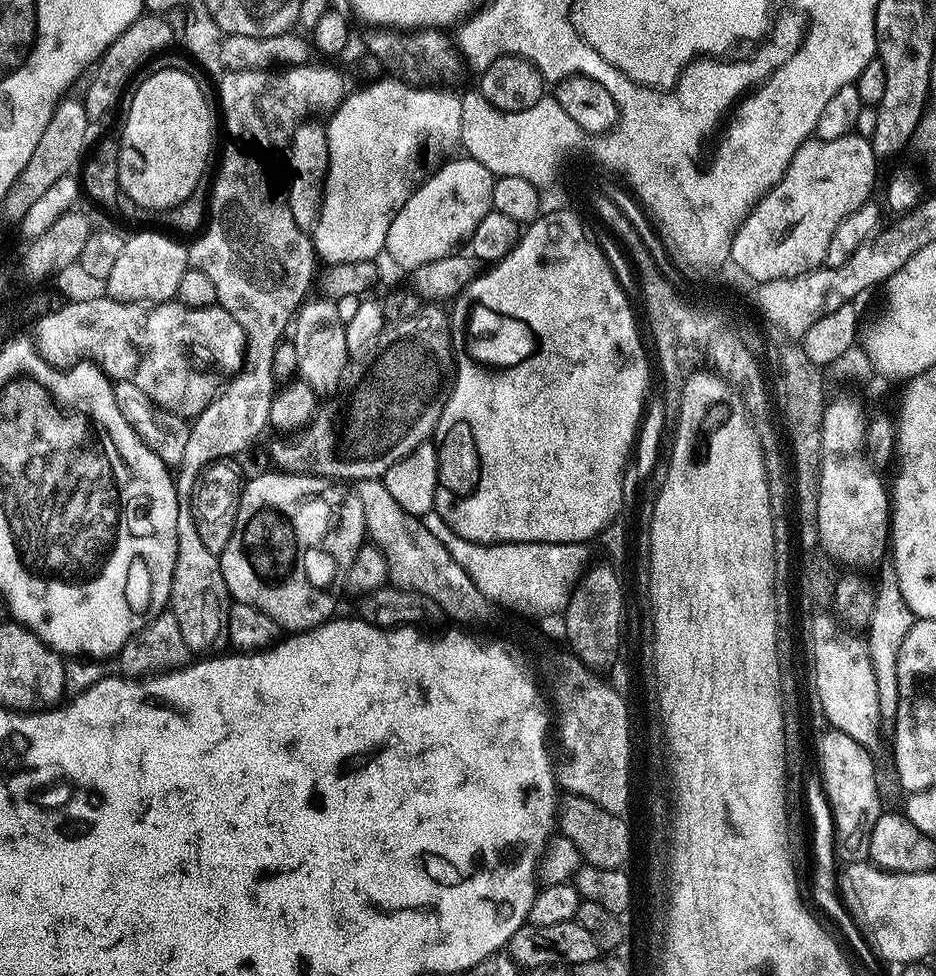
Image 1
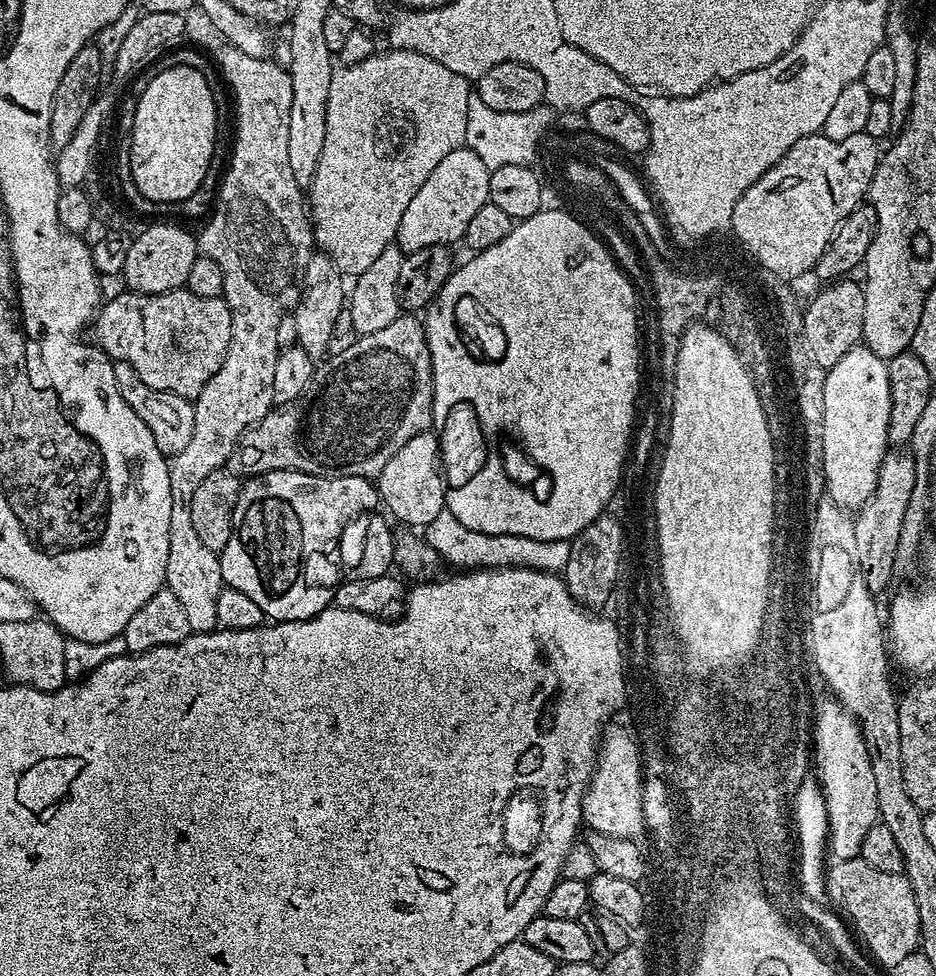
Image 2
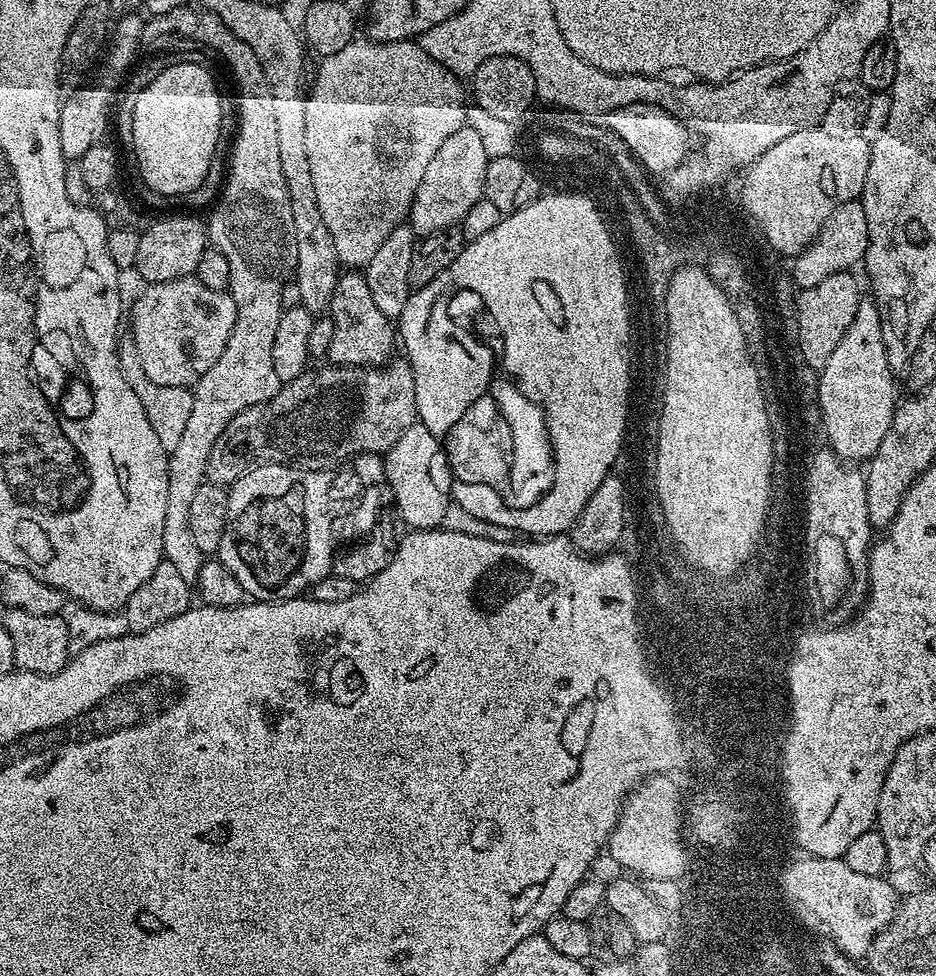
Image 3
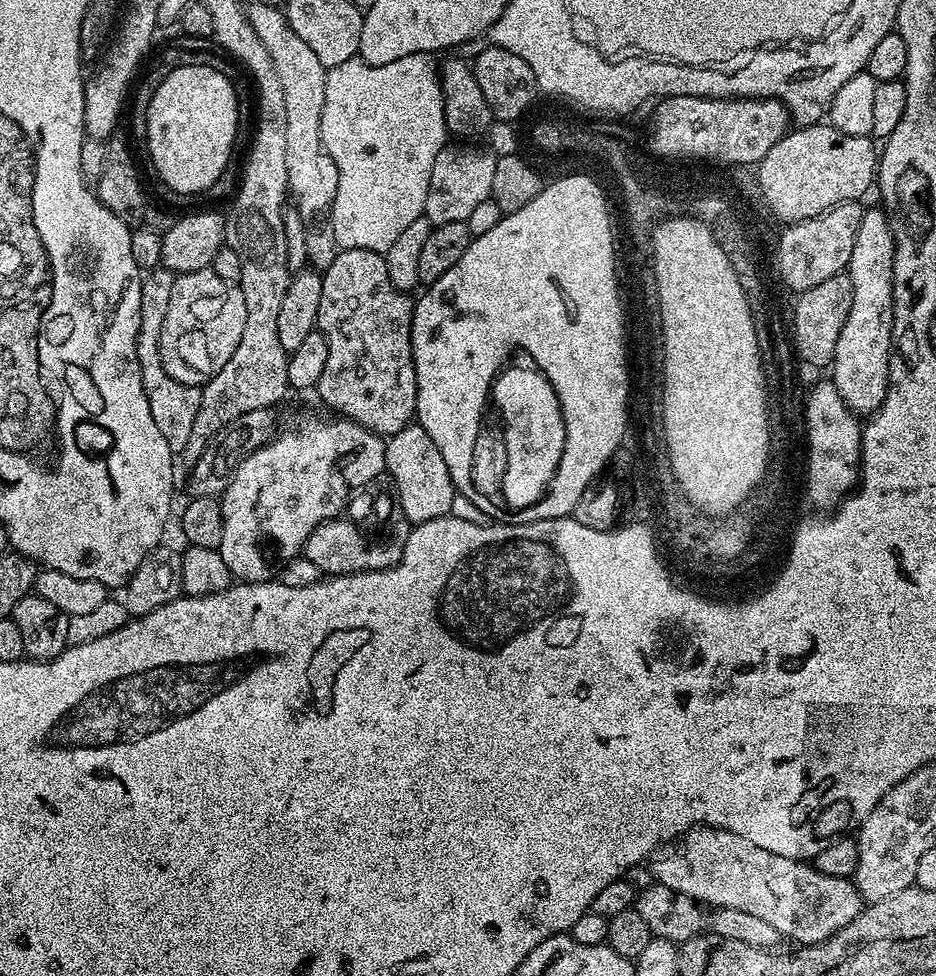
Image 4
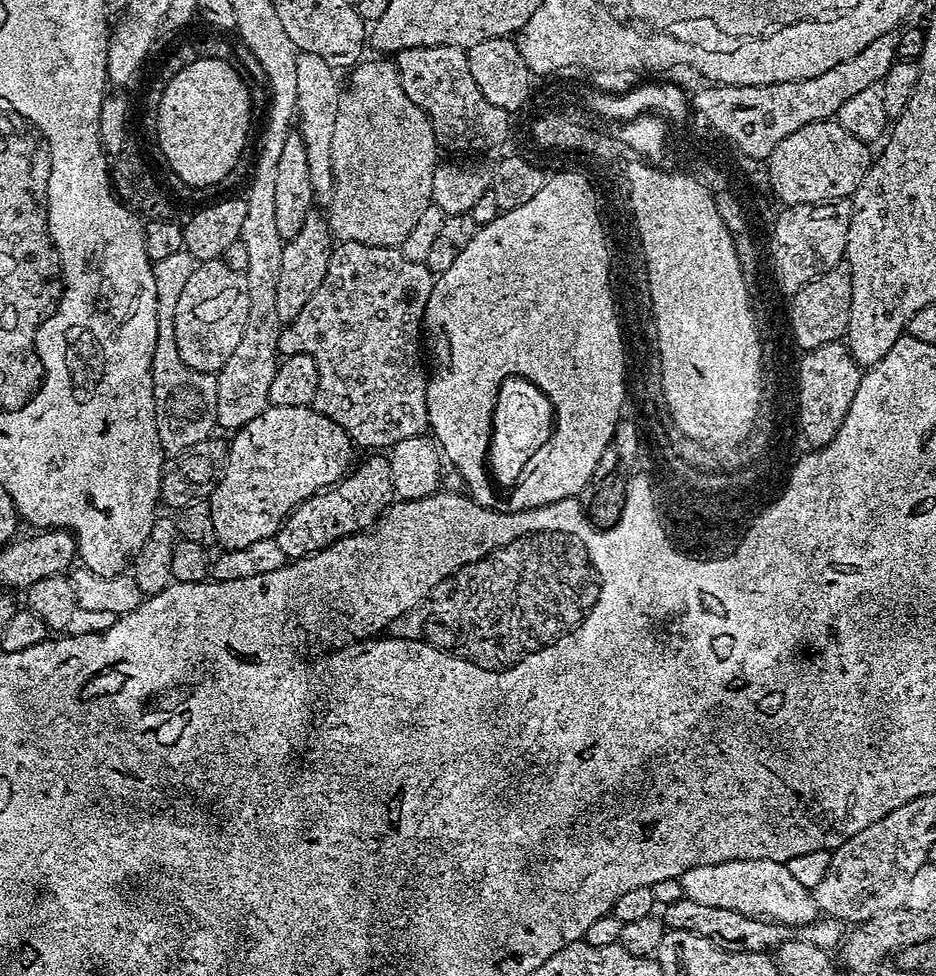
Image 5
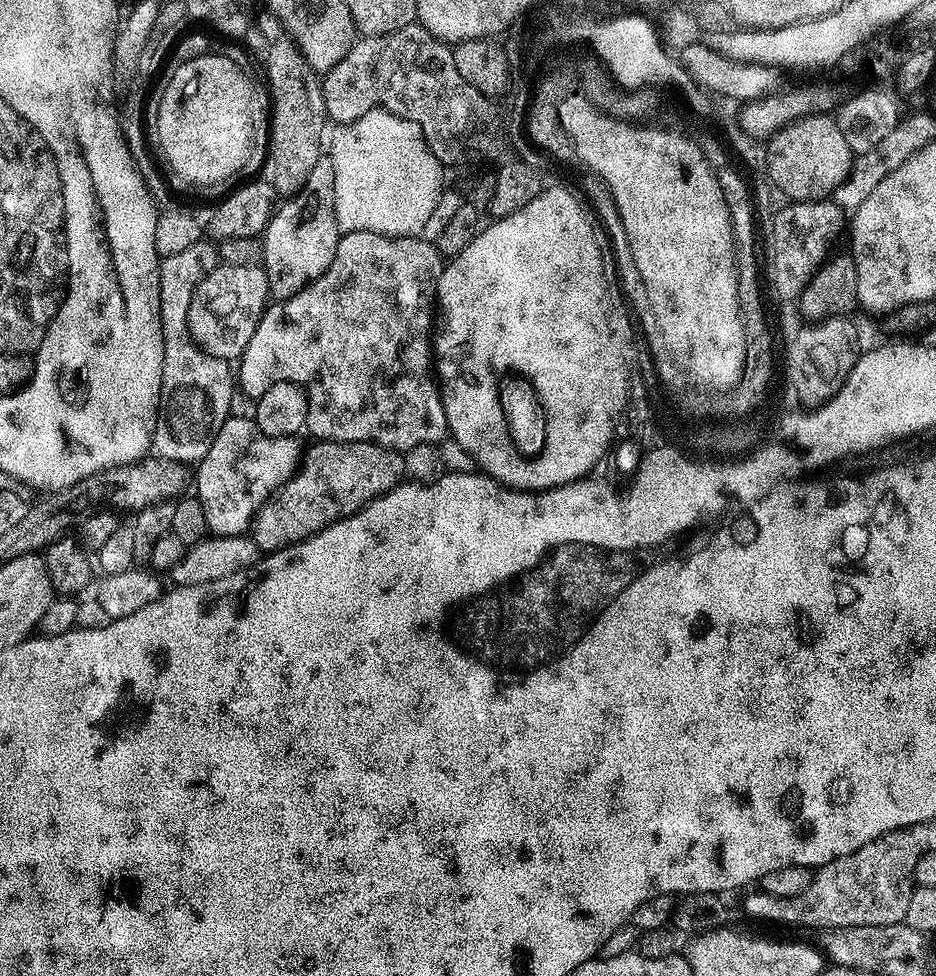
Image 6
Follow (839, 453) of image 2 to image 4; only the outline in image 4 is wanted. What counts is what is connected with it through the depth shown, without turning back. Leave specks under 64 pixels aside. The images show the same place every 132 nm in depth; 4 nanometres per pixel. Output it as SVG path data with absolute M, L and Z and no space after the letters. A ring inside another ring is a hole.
M869 207L862 218L862 226L858 226L858 239L854 242L854 250L846 269L850 282L854 285L854 306L850 306L850 318L846 318L846 326L842 326L842 335L838 338L838 347L834 350L830 365L830 379L842 396L842 402L860 418L871 417L873 412L880 409L888 389L888 354L892 351L894 319L892 263L895 253L896 242L889 217L886 218L878 209Z

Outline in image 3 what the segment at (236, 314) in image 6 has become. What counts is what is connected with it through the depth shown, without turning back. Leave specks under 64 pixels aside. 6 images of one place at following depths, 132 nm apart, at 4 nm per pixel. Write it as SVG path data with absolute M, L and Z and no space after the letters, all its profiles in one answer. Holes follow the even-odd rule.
M195 275L148 284L145 289L132 304L130 334L138 346L146 375L158 386L195 386L202 374L222 358L222 350L230 342L236 317L231 292L209 290Z

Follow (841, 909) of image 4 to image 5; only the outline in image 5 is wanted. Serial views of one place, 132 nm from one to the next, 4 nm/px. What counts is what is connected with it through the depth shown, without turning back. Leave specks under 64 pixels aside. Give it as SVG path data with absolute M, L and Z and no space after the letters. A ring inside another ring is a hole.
M769 860L703 864L686 870L678 879L684 891L684 899L699 902L701 906L722 906L722 910L736 910L738 914L759 920L773 920L775 924L785 925L792 930L803 929L818 920L813 889L802 886L802 882L790 874L787 864Z

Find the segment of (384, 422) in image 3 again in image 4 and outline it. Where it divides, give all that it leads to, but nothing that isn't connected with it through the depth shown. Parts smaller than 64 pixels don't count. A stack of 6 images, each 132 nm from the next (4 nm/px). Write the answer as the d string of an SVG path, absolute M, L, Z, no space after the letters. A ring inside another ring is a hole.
M263 408L262 410L250 410L250 414L242 414L234 418L223 428L217 436L212 437L208 442L208 447L198 458L196 464L191 465L188 476L189 497L194 496L214 496L223 497L224 492L230 486L232 473L236 467L242 463L252 452L257 452L263 444L269 444L277 435L276 420L273 409Z

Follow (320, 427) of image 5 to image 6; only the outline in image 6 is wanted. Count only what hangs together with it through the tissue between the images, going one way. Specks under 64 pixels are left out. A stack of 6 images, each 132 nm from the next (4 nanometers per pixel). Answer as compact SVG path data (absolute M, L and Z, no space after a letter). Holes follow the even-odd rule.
M229 415L228 421L218 430L214 442L210 442L210 450L202 457L194 468L194 495L202 502L202 510L206 510L206 522L209 533L218 536L243 536L252 527L256 513L291 476L295 476L302 463L302 448L298 439L291 436L267 436L261 432L255 419L244 416Z

